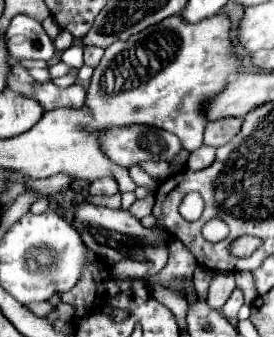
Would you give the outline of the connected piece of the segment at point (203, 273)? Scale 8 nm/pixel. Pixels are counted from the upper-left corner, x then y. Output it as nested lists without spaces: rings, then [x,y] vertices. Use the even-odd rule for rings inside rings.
[[[200,265],[197,266],[194,271],[194,287],[198,292],[199,300],[206,300],[208,294],[208,288],[211,278],[213,277],[213,271],[208,270]]]

